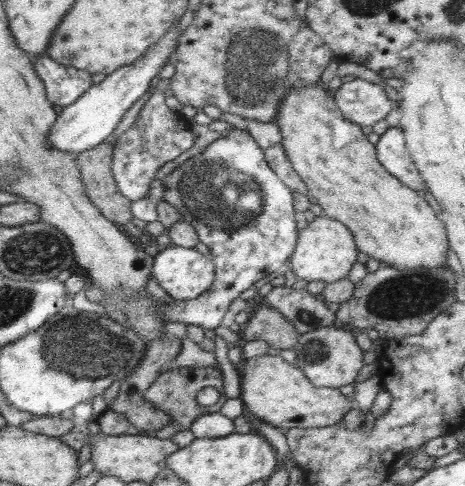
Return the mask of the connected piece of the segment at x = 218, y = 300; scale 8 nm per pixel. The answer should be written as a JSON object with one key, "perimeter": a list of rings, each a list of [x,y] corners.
{"perimeter":[[[235,126],[227,136],[209,144],[201,156],[189,158],[166,174],[161,182],[165,187],[163,200],[175,206],[180,212],[181,223],[191,225],[196,230],[199,242],[210,249],[209,256],[215,267],[216,279],[209,290],[194,299],[172,299],[164,303],[162,300],[154,299],[152,295],[148,295],[148,298],[154,300],[154,310],[160,312],[162,320],[166,322],[182,322],[186,325],[200,326],[205,330],[214,330],[222,324],[224,314],[240,293],[271,273],[283,271],[288,265],[299,236],[292,190],[268,166],[264,150],[258,146],[252,135]]]}

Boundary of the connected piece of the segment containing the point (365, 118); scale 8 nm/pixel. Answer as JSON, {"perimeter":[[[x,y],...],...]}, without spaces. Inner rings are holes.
{"perimeter":[[[358,77],[342,83],[332,96],[344,118],[361,127],[385,120],[393,109],[392,101],[381,85]]]}

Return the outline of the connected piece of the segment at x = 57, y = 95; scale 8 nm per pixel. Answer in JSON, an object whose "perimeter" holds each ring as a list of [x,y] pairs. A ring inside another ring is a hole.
{"perimeter":[[[46,54],[38,55],[33,68],[44,83],[47,99],[53,105],[65,107],[76,102],[93,84],[90,72],[64,66]]]}

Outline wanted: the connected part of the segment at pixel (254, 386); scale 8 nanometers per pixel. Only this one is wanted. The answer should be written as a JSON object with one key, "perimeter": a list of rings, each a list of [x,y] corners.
{"perimeter":[[[261,355],[246,359],[237,367],[240,376],[240,398],[244,413],[285,431],[287,429],[322,428],[343,420],[357,402],[346,397],[339,388],[317,387],[293,364],[290,357]]]}

